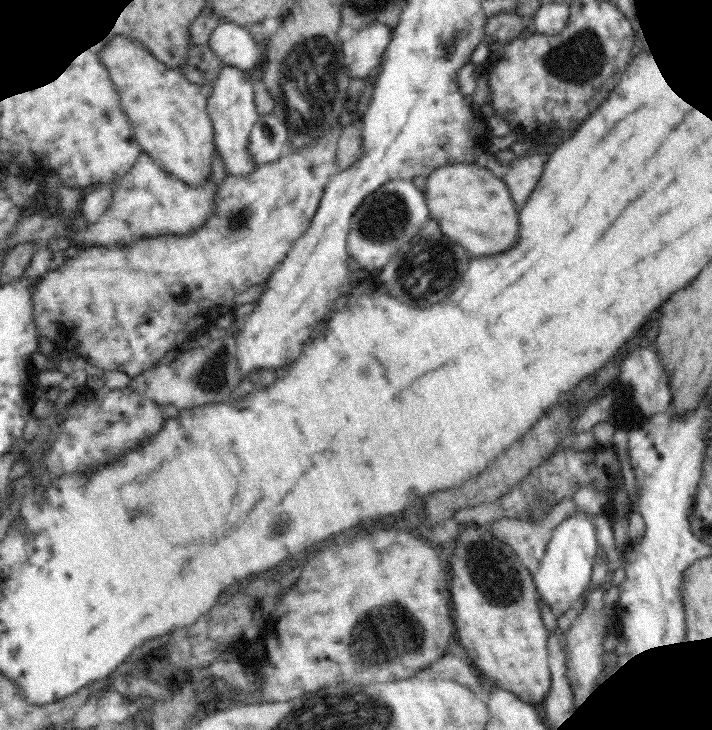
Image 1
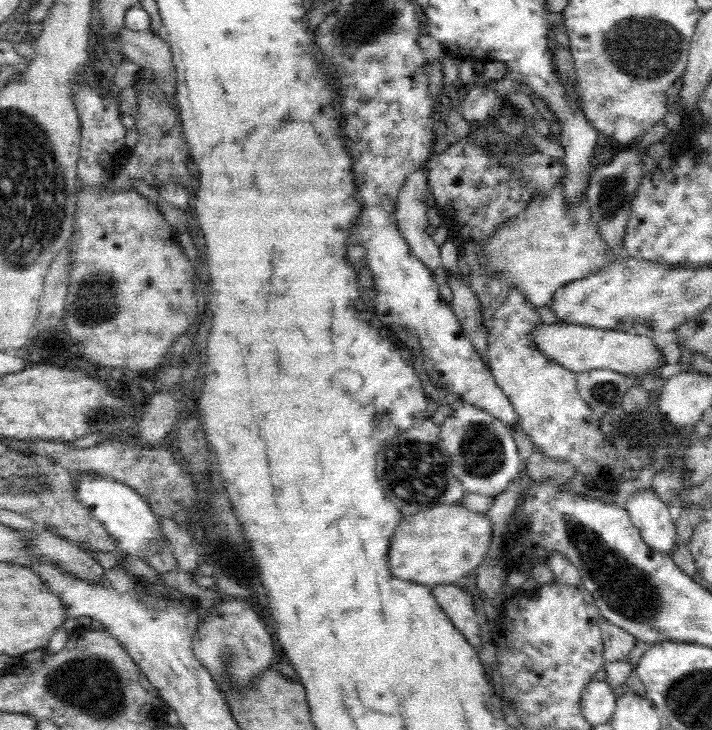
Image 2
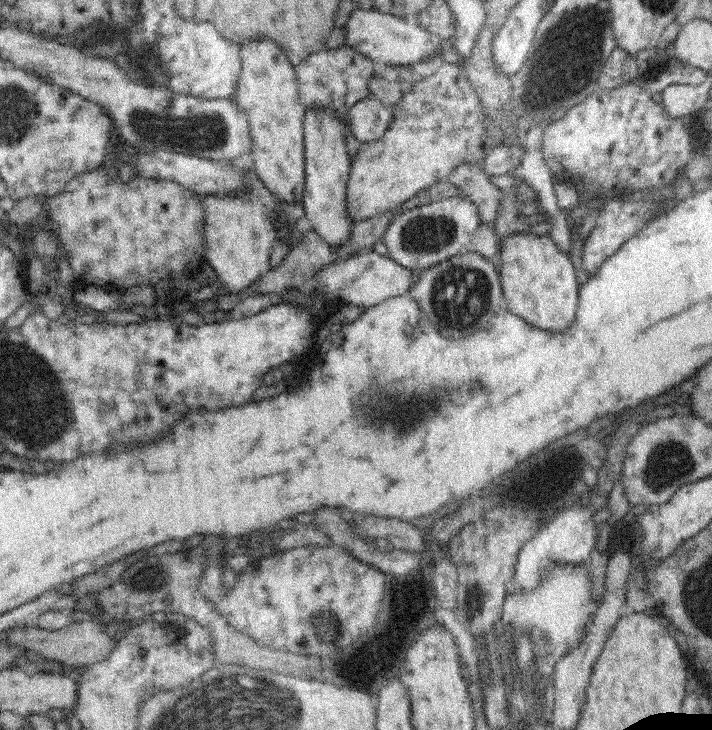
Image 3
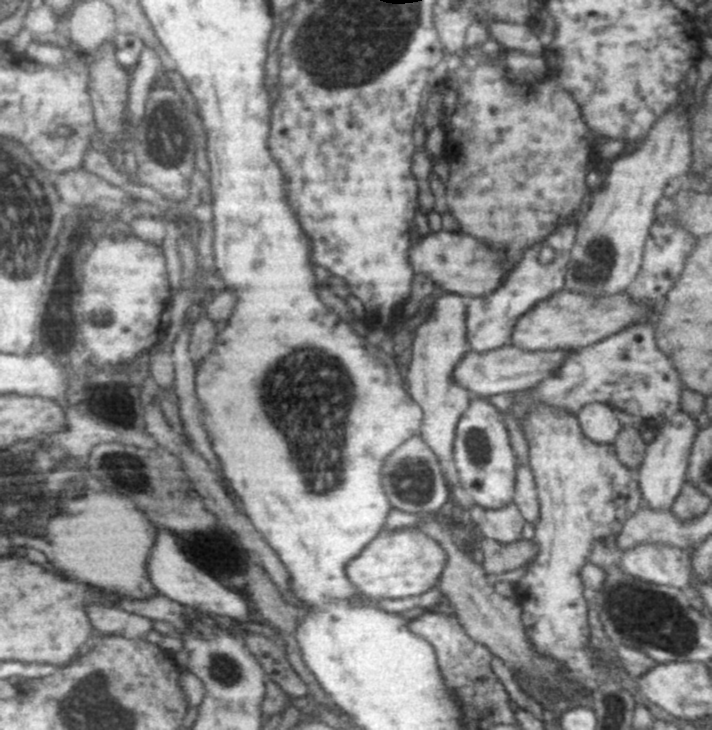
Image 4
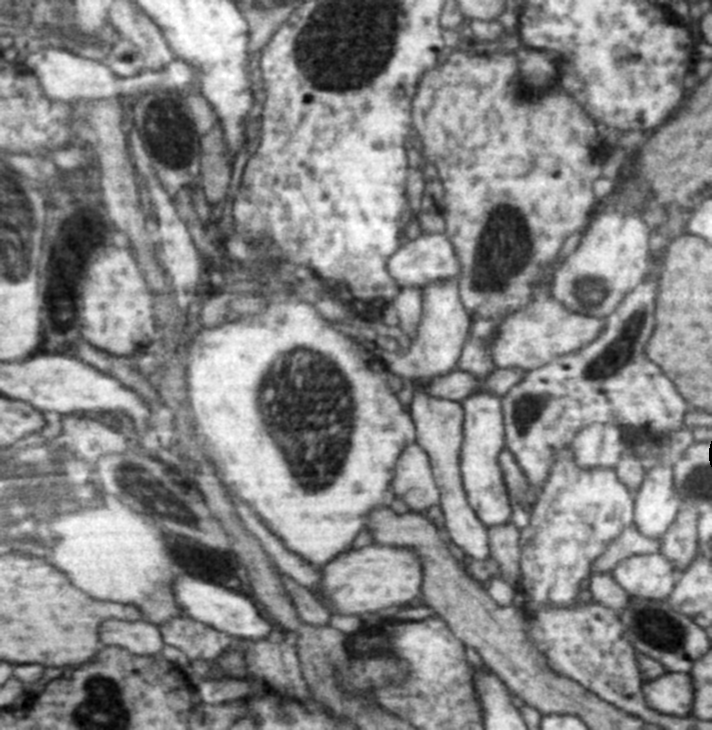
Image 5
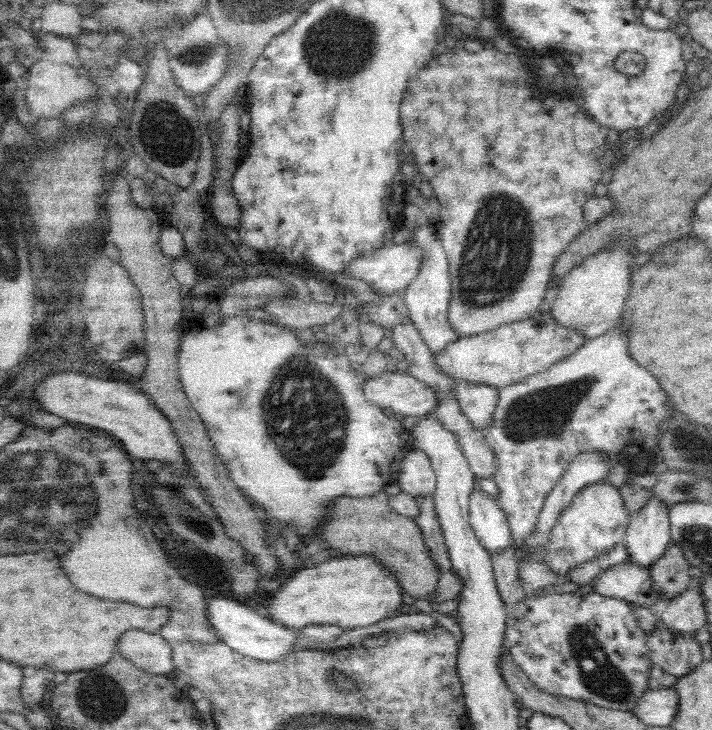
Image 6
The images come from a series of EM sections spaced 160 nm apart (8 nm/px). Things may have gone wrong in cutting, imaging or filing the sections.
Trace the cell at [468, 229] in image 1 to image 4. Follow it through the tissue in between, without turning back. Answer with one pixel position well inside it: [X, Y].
[401, 563]

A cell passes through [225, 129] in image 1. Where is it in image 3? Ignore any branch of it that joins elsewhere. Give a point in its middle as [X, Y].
[326, 162]

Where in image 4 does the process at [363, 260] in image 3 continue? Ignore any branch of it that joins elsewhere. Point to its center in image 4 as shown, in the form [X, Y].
[439, 345]

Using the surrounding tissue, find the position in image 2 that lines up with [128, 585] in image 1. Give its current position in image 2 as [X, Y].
[242, 70]

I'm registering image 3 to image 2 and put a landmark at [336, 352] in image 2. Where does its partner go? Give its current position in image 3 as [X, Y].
[345, 386]

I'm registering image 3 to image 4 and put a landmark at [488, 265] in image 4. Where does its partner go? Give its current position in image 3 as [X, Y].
[243, 244]

